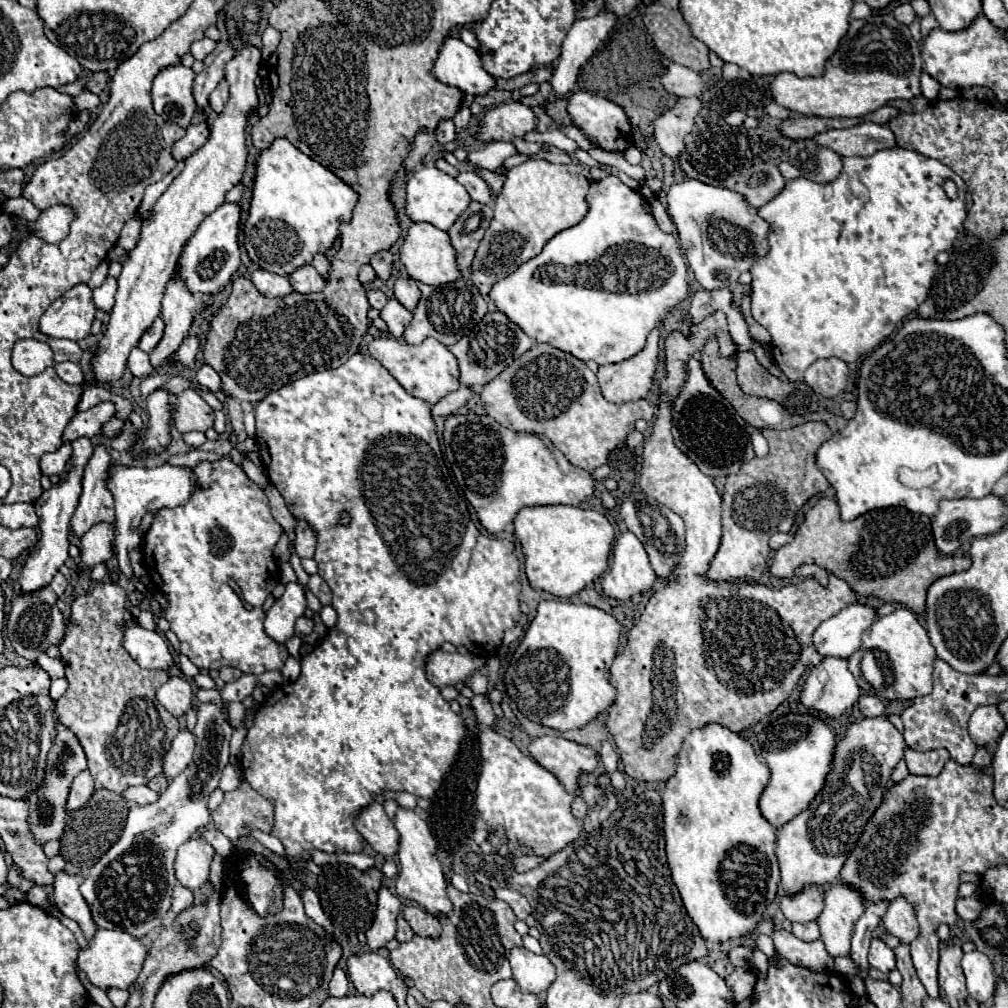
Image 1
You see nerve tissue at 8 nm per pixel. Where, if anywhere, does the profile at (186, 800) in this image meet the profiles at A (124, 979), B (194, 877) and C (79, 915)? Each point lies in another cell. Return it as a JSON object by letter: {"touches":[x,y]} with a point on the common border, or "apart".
{"A":{"touches":[122,930]},"B":{"touches":[175,856]},"C":{"touches":[86,903]}}

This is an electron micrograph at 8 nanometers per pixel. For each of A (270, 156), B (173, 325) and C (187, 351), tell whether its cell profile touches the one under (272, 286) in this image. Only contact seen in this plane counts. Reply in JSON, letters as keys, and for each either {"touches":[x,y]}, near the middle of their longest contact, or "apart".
{"A":{"touches":[270,271]},"B":"apart","C":"apart"}

